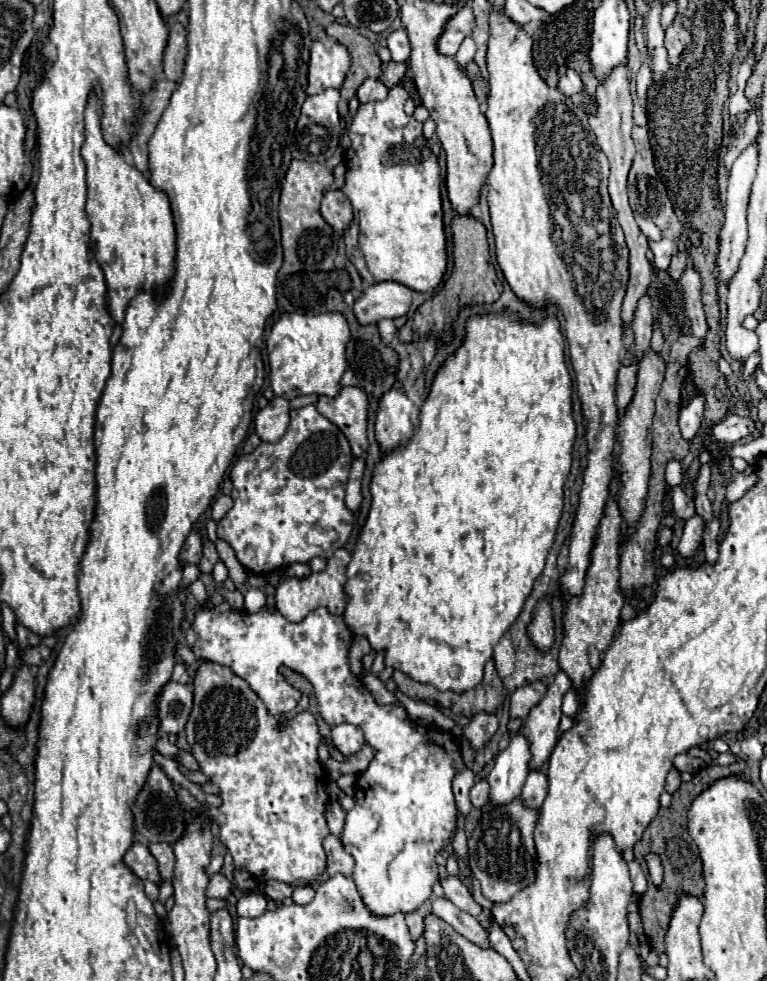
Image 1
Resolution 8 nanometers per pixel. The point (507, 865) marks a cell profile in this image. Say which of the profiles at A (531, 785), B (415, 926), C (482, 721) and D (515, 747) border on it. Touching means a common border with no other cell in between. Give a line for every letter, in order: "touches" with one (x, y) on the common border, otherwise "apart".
A: touches (527, 804)
B: apart
C: apart
D: touches (502, 804)

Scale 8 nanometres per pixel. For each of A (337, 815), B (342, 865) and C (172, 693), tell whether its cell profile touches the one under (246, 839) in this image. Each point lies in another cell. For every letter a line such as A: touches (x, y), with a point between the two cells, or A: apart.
A: touches (325, 817)
B: touches (324, 853)
C: touches (191, 709)

